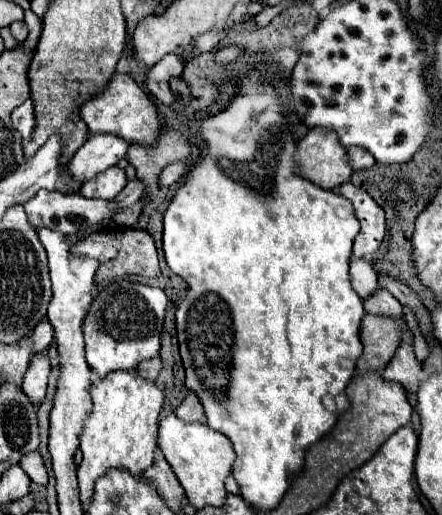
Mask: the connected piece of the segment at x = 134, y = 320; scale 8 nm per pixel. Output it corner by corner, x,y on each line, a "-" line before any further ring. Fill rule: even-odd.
125,279
103,281
99,287
101,289
83,319
83,333
87,363
97,373
97,377
103,379
111,371
135,369
139,361
159,353
167,295
159,287
149,287

